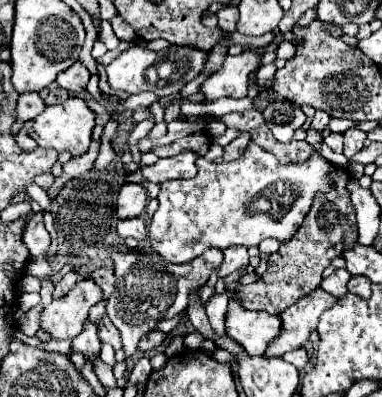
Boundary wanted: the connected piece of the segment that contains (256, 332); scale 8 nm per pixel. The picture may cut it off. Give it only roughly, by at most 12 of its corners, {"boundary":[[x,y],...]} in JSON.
{"boundary":[[229,282],[225,330],[249,356],[263,356],[281,318],[233,302]]}

